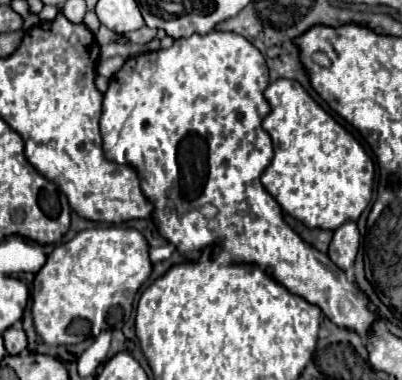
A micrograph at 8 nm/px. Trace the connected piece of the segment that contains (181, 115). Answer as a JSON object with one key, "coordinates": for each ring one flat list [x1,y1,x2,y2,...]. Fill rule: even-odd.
{"coordinates":[[211,30,209,34,193,34,189,38,179,38,175,40,175,44,171,48,165,50,153,50,153,52,141,52,137,56,131,56,125,60,123,68,119,72,115,72,109,80,109,88,105,92,103,98,103,116,101,116,101,136,103,136,103,150,108,160,117,164,131,164,133,168,137,168,139,176,141,176,141,186,145,196,155,204,155,212,153,212,153,220,159,228,159,234,169,240,181,254,185,254,189,260,197,260,201,250,207,246,215,248,215,256,225,258,227,262,255,262,261,264,263,268,267,268,273,278,277,282,281,282,287,290,291,290,293,294,305,298,307,302,315,304,321,308,321,312,333,320,333,324,337,324,339,328,357,332,359,336,363,336,363,330,367,330,367,326,371,326,371,322,377,322,379,316,375,312,375,308,371,308,371,300,367,298,367,294,363,290,359,290,353,282,347,280,345,272,339,270,331,258,327,258,327,254,315,250,313,246,305,244,283,220,283,212,279,208,279,204,275,202,275,198,263,188,261,184,261,172,269,166,271,158,273,158,273,144,271,144,271,136,261,128,263,118,269,114,269,106,267,100,263,98,265,88,269,86,269,70,265,64,265,58,261,56,261,52,247,42,243,36,233,34,233,32,217,32],[205,204,211,204,217,208,217,216,215,218,205,218,201,208]]}

